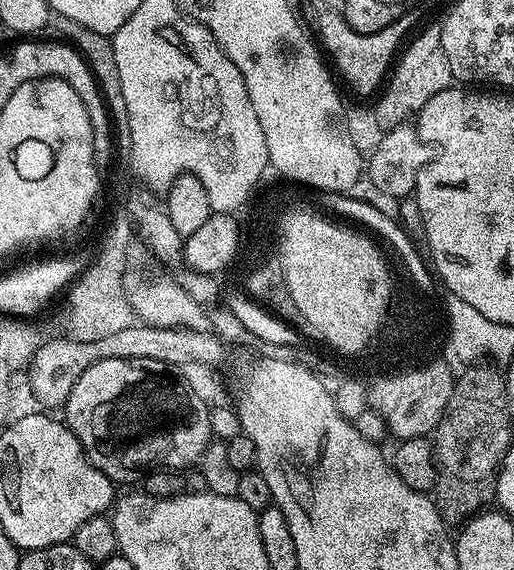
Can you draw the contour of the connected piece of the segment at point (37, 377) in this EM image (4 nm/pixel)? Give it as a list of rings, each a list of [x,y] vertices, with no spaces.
[[[147,326],[141,332],[122,331],[102,342],[92,343],[91,346],[80,346],[79,343],[52,343],[46,350],[37,349],[31,358],[29,376],[31,375],[31,391],[43,403],[51,407],[62,408],[67,402],[73,385],[77,385],[77,377],[102,359],[156,359],[175,365],[180,362],[177,353],[177,327]]]

